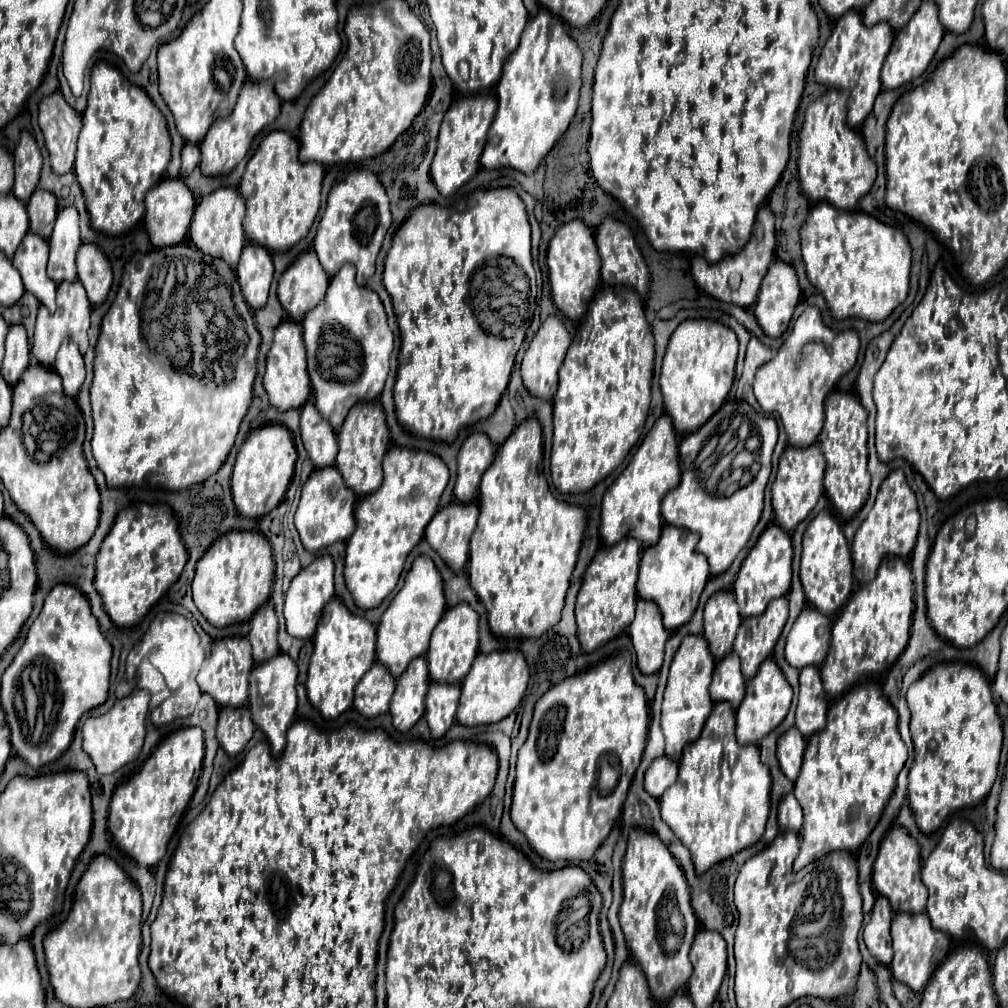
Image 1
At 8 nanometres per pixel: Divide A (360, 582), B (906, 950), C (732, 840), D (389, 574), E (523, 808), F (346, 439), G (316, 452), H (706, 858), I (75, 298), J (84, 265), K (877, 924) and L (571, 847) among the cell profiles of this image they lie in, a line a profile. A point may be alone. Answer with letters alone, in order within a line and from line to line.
A D
B
C H
E L
F
G
I
J
K

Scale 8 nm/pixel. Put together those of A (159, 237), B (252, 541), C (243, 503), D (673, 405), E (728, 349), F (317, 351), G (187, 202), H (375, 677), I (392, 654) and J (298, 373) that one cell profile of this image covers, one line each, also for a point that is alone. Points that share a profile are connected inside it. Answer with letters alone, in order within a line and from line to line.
A G
B
C
D E
F
H
I
J

